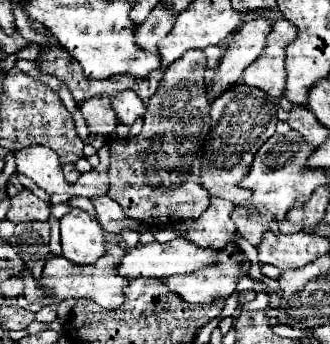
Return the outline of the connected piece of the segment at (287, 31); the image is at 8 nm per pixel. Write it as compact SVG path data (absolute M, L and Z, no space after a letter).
M277 19L273 31L267 37L265 53L243 71L243 81L249 87L257 87L271 97L285 93L285 47L297 37L297 27L287 19Z

